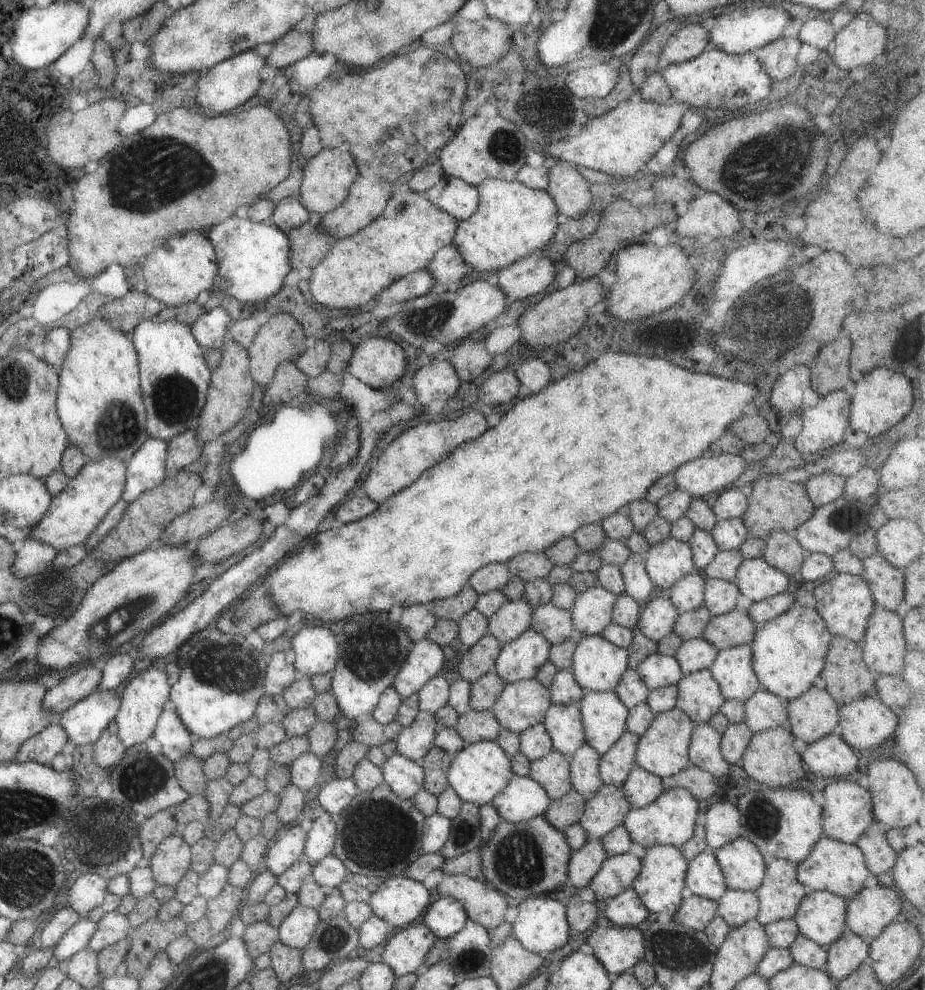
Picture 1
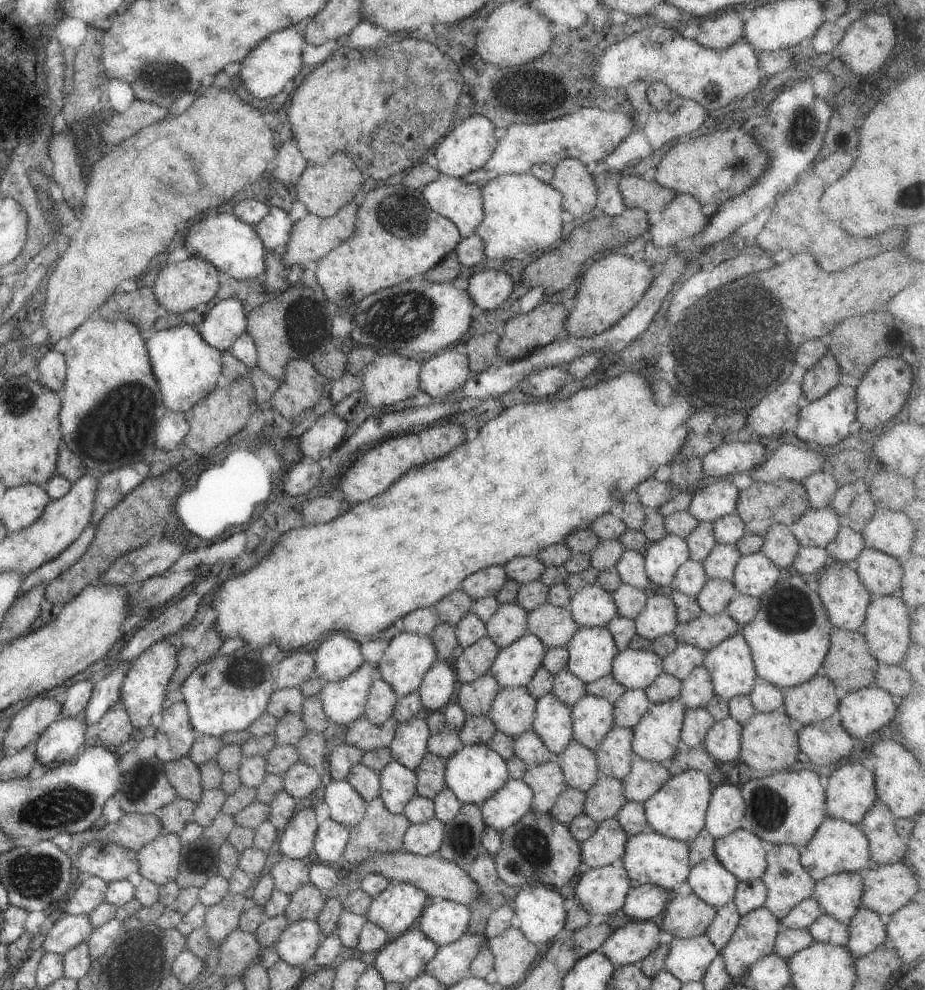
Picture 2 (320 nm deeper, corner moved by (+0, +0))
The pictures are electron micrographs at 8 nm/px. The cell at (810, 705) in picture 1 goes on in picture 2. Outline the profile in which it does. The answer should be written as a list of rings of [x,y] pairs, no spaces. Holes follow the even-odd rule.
[[[817,673],[800,685],[782,689],[782,693],[781,710],[803,727],[830,717],[840,696],[830,680]]]

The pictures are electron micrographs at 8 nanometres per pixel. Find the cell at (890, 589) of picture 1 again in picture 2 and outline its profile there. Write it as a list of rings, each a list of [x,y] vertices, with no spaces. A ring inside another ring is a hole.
[[[864,547],[852,567],[871,596],[897,594],[902,577],[901,560],[884,552]]]

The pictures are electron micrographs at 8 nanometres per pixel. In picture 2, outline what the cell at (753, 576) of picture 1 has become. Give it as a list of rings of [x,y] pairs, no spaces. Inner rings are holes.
[[[757,551],[740,555],[729,581],[739,595],[759,598],[781,577],[782,570]]]

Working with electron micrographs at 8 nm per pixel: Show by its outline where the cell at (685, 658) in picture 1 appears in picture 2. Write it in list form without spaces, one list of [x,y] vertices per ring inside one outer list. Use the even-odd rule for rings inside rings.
[[[677,643],[677,646],[662,658],[662,672],[681,680],[702,664],[704,654],[705,651],[700,648],[687,643]]]

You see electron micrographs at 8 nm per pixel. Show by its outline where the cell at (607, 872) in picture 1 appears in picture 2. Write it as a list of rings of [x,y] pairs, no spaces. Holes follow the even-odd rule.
[[[617,859],[611,864],[595,867],[585,873],[578,874],[573,886],[573,900],[581,905],[589,914],[611,914],[621,908],[625,895],[630,889],[627,873]]]

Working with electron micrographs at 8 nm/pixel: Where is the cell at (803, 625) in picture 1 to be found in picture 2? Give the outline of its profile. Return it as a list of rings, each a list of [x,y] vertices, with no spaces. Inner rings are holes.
[[[784,574],[758,599],[759,606],[753,620],[742,626],[740,630],[749,647],[756,676],[780,689],[788,689],[804,683],[821,666],[828,651],[828,632],[832,627],[818,594],[811,590],[797,574],[793,576]]]

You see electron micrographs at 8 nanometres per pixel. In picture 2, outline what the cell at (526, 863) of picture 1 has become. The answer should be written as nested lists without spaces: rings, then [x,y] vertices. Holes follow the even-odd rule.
[[[529,810],[515,824],[502,830],[500,837],[501,846],[493,855],[494,867],[499,881],[511,888],[535,884],[557,888],[579,874],[580,843],[571,836],[565,825],[554,821],[549,814]]]

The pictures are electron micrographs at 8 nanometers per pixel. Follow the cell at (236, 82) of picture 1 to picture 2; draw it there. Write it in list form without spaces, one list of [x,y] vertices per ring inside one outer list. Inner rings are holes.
[[[291,25],[275,31],[257,46],[254,46],[239,64],[239,84],[242,84],[255,98],[270,98],[278,92],[288,89],[291,81],[302,69],[301,46],[305,44],[303,32]]]

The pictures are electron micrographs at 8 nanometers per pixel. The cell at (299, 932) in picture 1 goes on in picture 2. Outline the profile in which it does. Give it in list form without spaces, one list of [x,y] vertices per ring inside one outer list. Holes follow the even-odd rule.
[[[297,919],[281,931],[273,944],[273,950],[279,960],[302,968],[310,963],[315,949],[324,938],[314,920]]]

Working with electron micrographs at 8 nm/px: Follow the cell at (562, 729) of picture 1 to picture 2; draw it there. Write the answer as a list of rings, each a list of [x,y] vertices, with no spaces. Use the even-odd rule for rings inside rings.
[[[550,692],[535,701],[531,730],[542,740],[547,750],[559,754],[572,739],[571,709],[557,700]]]

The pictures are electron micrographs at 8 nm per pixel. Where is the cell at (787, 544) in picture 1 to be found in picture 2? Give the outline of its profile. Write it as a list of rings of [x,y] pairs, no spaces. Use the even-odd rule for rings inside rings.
[[[775,523],[762,536],[762,545],[759,552],[769,562],[783,570],[786,566],[792,564],[792,560],[796,557],[796,552],[800,547],[800,544],[791,534],[788,525]]]

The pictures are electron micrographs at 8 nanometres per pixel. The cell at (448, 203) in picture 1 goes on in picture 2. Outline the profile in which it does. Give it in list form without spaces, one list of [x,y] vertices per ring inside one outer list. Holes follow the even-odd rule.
[[[440,174],[420,192],[433,212],[453,222],[460,238],[473,233],[483,218],[480,188],[476,184]]]

